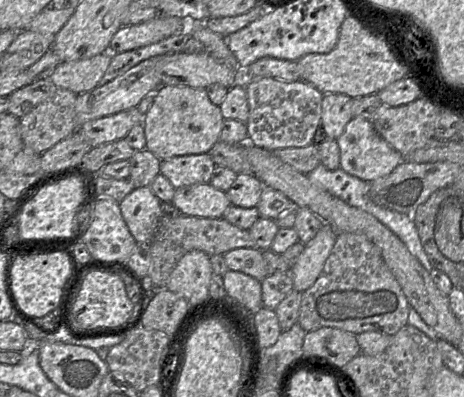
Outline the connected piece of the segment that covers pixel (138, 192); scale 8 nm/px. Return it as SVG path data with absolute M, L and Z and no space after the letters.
M150 187L136 188L120 203L126 225L137 243L151 243L162 219L162 202Z

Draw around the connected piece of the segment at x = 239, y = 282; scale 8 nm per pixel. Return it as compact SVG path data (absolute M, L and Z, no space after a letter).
M228 271L223 283L229 297L254 314L263 307L262 285L255 278L241 272Z

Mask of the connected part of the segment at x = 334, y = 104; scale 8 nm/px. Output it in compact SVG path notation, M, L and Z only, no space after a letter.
M323 94L321 105L321 126L326 139L337 140L348 122L353 118L354 99L342 94Z

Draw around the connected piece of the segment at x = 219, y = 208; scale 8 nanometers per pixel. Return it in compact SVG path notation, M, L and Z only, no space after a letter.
M210 183L176 189L172 203L183 215L209 219L223 218L225 211L231 205L227 192L216 189Z

